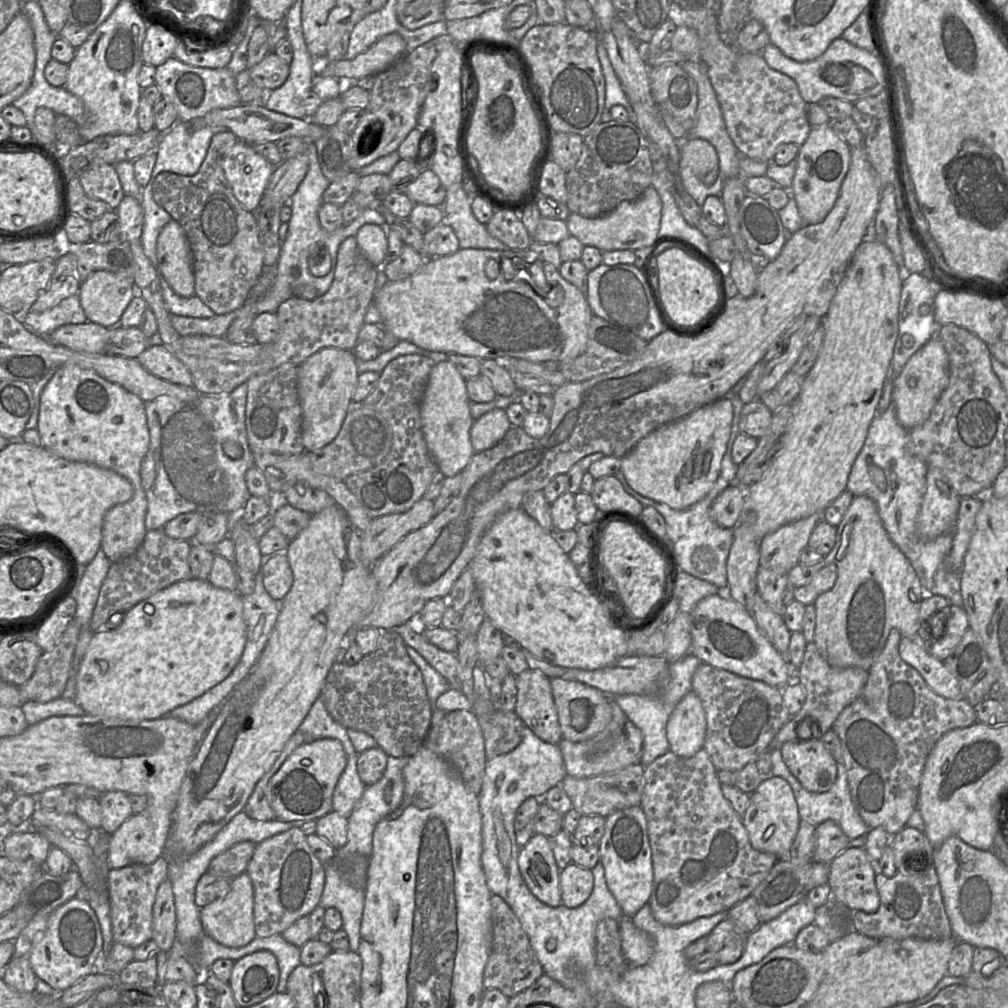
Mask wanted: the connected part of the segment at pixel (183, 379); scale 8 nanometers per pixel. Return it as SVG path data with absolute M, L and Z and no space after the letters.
M152 345L136 360L152 375L167 382L192 387L193 380L186 366L163 345Z

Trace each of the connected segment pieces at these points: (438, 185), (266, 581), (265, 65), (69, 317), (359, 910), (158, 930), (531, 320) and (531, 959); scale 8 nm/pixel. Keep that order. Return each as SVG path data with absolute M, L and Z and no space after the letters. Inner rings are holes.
M424 168L408 186L406 195L416 204L440 206L445 202L446 187L430 169Z
M285 553L266 557L261 566L263 584L268 594L276 601L282 601L293 583L293 572Z
M269 52L258 64L249 68L248 72L255 85L272 91L285 83L290 73L290 65L274 52Z
M76 294L63 299L59 304L42 313L28 311L22 322L35 334L48 338L55 329L62 325L83 324L87 321L78 294Z
M335 862L325 864L325 884L319 906L338 910L342 917L342 929L348 936L349 950L358 951L360 927L364 909L365 889L346 883L335 867Z
M170 879L162 882L157 890L152 910L152 941L159 950L169 953L176 940L176 913Z
M461 249L455 253L435 258L427 258L416 273L399 281L387 281L377 290L373 297L382 319L382 326L389 330L399 340L410 341L420 348L445 352L447 354L461 354L473 356L480 360L495 358L518 358L530 362L545 361L563 362L581 355L588 338L588 326L593 316L586 296L573 284L564 279L559 270L545 263L541 257L527 250L490 250L490 249ZM489 260L495 260L501 266L501 274L490 280L485 273L485 265ZM513 261L519 261L523 266L542 264L541 270L551 290L560 285L564 291L564 298L557 307L549 306L538 293L533 277L527 269L520 268L516 278L510 267Z
M492 894L492 952L483 976L485 990L498 989L508 998L526 990L543 974L543 968L531 947L528 935L503 898Z

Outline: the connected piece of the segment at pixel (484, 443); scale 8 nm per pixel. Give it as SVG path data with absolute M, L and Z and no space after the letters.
M494 408L474 420L470 429L470 440L474 452L495 446L512 427L504 409Z

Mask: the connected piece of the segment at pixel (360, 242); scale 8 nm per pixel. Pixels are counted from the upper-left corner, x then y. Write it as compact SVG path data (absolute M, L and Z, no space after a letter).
M365 224L356 234L356 242L362 255L374 266L382 268L388 248L386 227Z

